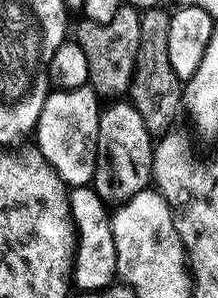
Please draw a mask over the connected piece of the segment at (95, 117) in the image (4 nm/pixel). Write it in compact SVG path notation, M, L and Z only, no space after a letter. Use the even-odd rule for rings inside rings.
M91 87L74 90L49 91L46 102L42 106L42 114L34 129L35 147L44 155L44 161L60 176L65 185L91 185L94 166L96 165L96 139L98 138L98 122L102 107L97 93Z

